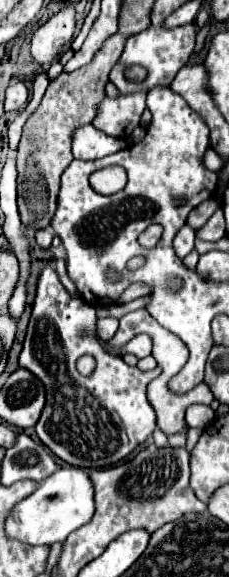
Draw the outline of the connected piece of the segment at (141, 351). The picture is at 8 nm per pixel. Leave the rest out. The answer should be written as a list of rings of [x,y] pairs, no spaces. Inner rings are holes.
[[[137,335],[137,337],[133,337],[131,341],[125,345],[125,347],[109,347],[109,345],[103,345],[103,349],[107,351],[107,353],[113,353],[113,355],[125,355],[125,353],[133,353],[133,355],[137,355],[139,359],[147,357],[147,355],[151,355],[151,351],[153,351],[153,345],[151,345],[153,341],[151,341],[151,337],[149,335]]]

